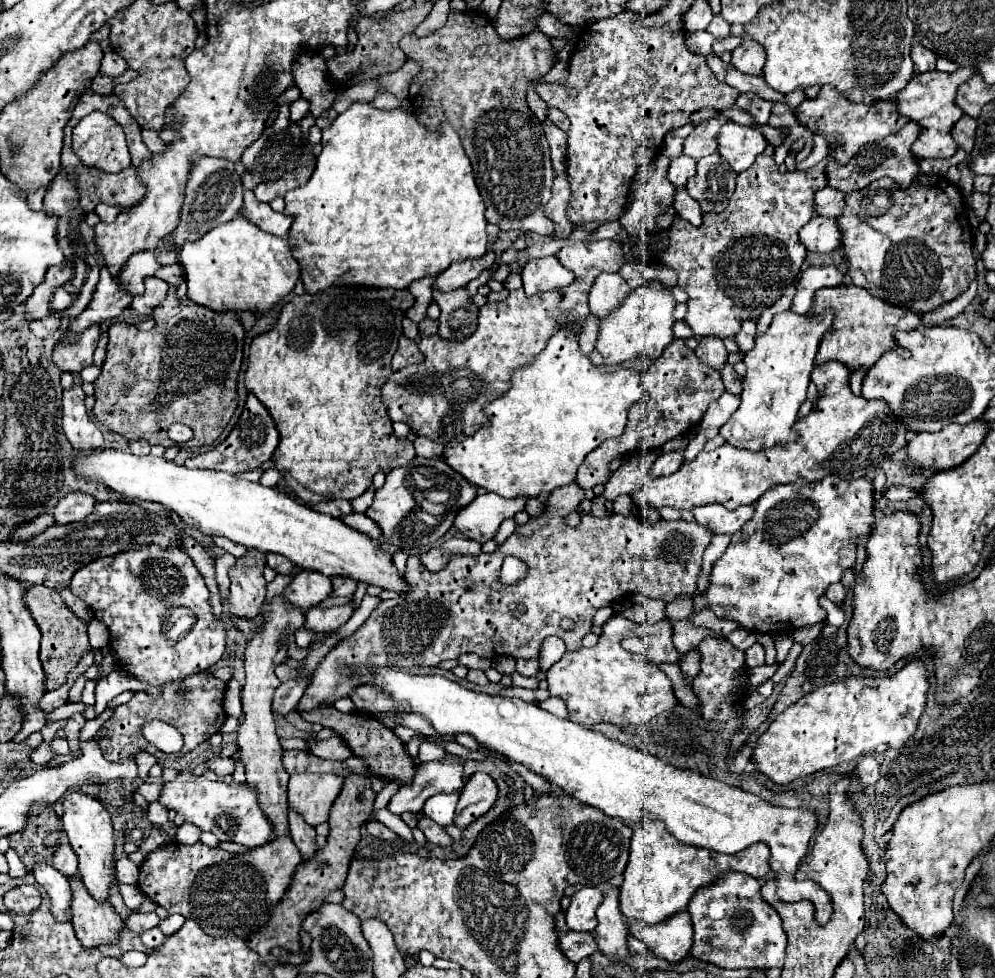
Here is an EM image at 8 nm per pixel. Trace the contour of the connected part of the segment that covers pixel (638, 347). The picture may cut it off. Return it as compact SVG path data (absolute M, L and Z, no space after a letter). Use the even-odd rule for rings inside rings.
M647 282L645 286L631 290L625 302L599 324L597 350L603 356L603 364L615 366L633 358L657 360L663 354L665 346L673 340L671 328L675 322L675 304L675 298L659 282Z

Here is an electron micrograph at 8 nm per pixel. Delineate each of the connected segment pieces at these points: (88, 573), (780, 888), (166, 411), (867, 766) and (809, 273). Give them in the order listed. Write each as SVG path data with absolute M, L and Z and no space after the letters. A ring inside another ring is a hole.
M153 544L149 548L127 550L109 558L95 560L73 574L69 590L79 596L93 610L95 618L109 628L109 646L115 650L121 668L135 676L139 682L167 686L185 680L191 674L209 670L223 656L225 626L213 618L209 606L209 590L185 550L159 550ZM171 608L189 608L191 612L179 612L179 622L169 626L167 614Z
M363 668L363 672L365 672L365 676L373 678L371 684L383 688L393 700L407 702L415 714L425 716L439 734L455 734L457 736L461 732L469 732L471 736L477 738L477 742L481 746L495 750L513 762L529 766L533 772L539 772L551 784L555 784L563 792L571 794L581 804L599 808L607 816L627 820L627 822L637 822L643 818L645 820L661 820L665 824L667 832L671 836L675 836L679 842L697 846L697 848L707 848L707 850L721 852L721 854L737 854L757 842L767 844L771 850L769 866L771 866L773 878L777 882L777 896L785 902L795 902L795 900L813 902L817 924L827 924L827 920L831 918L833 906L831 906L829 894L819 884L815 884L811 880L803 880L803 882L795 880L797 864L807 854L809 838L817 828L817 816L813 810L773 806L755 794L743 792L741 788L727 786L727 784L707 778L699 772L681 770L671 764L665 764L659 758L641 752L639 748L623 746L615 740L609 740L601 732L583 728L579 724L573 724L571 720L561 720L561 718L541 710L537 704L529 704L519 698L477 694L477 692L471 692L471 690L463 688L461 684L451 682L443 676L413 676L413 674L407 674L401 670L393 670L393 668L379 668L377 674L369 674L369 670Z
M175 288L169 290L167 298L153 310L155 326L149 332L137 330L131 324L115 322L109 328L109 342L107 342L107 360L101 368L101 376L95 380L95 408L93 414L97 420L109 428L111 432L121 434L123 438L131 440L145 440L149 444L173 446L167 430L171 424L179 422L189 426L195 434L185 446L203 446L213 444L225 426L229 424L235 408L237 408L237 376L243 362L243 338L245 330L237 318L237 314L215 314L213 310L201 308L191 300L177 300ZM131 384L127 392L123 386Z
M865 756L857 762L857 766L853 768L853 776L863 784L863 786L873 786L881 774L879 774L879 762L873 756Z
M813 266L813 268L807 268L803 278L797 282L797 292L793 296L793 302L789 306L789 310L793 310L795 314L807 314L809 308L811 308L811 300L813 300L813 294L821 288L827 288L827 286L837 286L841 284L845 278L843 272L839 272L837 268L833 266Z

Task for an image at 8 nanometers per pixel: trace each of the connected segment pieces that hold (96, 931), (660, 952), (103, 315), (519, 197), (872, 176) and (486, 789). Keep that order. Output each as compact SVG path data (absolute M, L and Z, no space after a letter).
M79 876L69 882L73 888L73 928L81 946L89 950L101 944L117 944L125 924L115 908L109 902L97 904Z
M681 912L665 924L645 924L641 920L631 922L631 934L635 934L655 956L669 962L681 962L689 956L693 944L691 916Z
M103 266L99 284L93 292L93 300L89 302L85 312L81 312L77 318L71 320L71 324L67 326L67 336L65 338L73 342L89 326L103 324L111 318L117 318L131 304L131 300L133 298L127 292L121 292L119 278L113 278L109 274L109 270Z
M467 10L451 12L447 24L427 38L415 38L413 34L405 36L401 40L401 50L407 58L421 62L421 72L413 78L409 88L409 100L413 102L415 116L427 130L437 132L441 124L449 124L459 134L485 202L487 222L501 230L529 230L541 236L553 236L553 222L543 214L543 208L551 198L553 184L551 150L545 140L543 124L535 118L525 100L527 84L547 74L555 62L549 38L543 32L531 32L529 36L523 36L523 40L499 40L495 28L481 16L481 12Z
M907 122L897 134L891 134L887 138L883 138L881 142L873 142L867 144L865 148L861 148L861 152L857 156L853 156L853 160L849 160L847 166L831 162L825 166L827 172L827 182L831 184L831 188L841 190L845 194L861 190L865 186L869 186L873 180L889 176L893 178L901 188L907 188L911 184L911 180L919 174L919 166L917 166L917 158L909 152L913 140L917 138L917 132L921 132L921 128L917 128L917 124Z
M475 772L467 784L461 788L455 820L457 828L467 828L473 820L483 816L497 800L497 786L493 784L491 776L485 772Z

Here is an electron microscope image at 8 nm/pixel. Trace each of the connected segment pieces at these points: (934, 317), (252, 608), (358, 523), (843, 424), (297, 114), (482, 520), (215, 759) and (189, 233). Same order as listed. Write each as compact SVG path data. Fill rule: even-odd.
M977 279L971 282L969 288L955 300L943 304L932 312L925 313L923 316L923 325L933 327L942 324L947 319L953 319L973 301L977 294L978 282Z
M249 550L243 558L229 568L231 578L231 594L229 594L229 612L239 618L257 618L261 614L261 606L265 602L265 586L263 580L265 570L265 554L257 550Z
M347 514L347 516L343 516L341 518L347 526L351 526L351 528L355 528L355 530L359 530L359 532L363 532L363 534L367 534L369 538L373 538L373 540L379 540L381 538L381 530L377 528L377 524L373 524L373 520L369 520L365 514Z
M837 362L821 364L811 372L819 398L809 416L795 422L795 428L801 434L799 440L777 444L761 452L745 452L729 444L713 452L701 452L693 462L685 464L685 468L679 468L673 476L647 480L641 492L637 490L631 494L631 498L639 506L649 504L653 508L671 506L677 510L691 510L691 506L721 504L729 510L735 510L743 504L755 504L771 486L795 482L797 476L817 482L829 474L841 478L859 478L871 474L887 456L893 456L907 444L907 428L899 418L891 418L887 414L883 400L869 402L863 396L855 396L849 388L849 376L851 372L845 372L845 366Z
M295 100L293 104L291 104L291 112L289 112L289 120L291 122L299 122L305 114L309 112L309 102L307 100Z
M479 494L473 504L467 504L457 516L453 526L463 536L483 544L491 540L505 518L513 518L519 510L525 508L527 498L505 500L497 494Z
M211 756L207 760L207 766L211 772L215 772L219 778L225 778L227 774L233 774L235 766L233 766L233 758L223 758L223 756Z
M193 156L179 226L169 234L167 242L173 244L175 250L179 250L185 242L195 242L215 226L233 220L233 216L239 214L241 206L243 206L243 186L239 174L235 172L235 164L225 158Z

